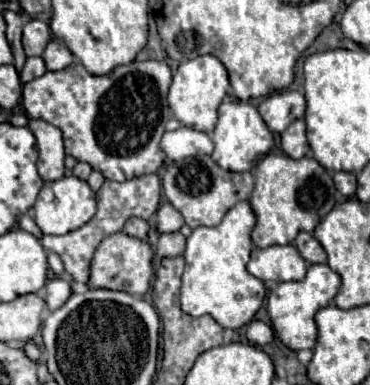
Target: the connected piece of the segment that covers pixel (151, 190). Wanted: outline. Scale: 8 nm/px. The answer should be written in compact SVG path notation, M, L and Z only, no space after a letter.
M146 174L146 176L138 176L138 178L132 178L128 182L104 182L104 186L96 192L96 200L98 200L98 212L94 214L94 218L84 224L82 228L78 230L72 230L64 236L44 236L42 240L42 246L50 252L56 252L62 262L64 262L64 268L66 272L76 280L76 282L82 282L82 284L88 284L88 278L90 278L90 262L92 262L92 256L98 248L98 244L110 236L110 234L116 234L116 232L122 232L124 224L128 218L132 216L138 216L138 218L144 218L148 220L158 204L160 204L160 190L162 190L162 184L160 184L160 178L156 174Z

